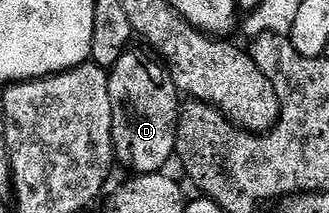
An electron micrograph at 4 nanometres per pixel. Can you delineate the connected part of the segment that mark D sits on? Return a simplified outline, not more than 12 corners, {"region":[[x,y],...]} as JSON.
{"region":[[157,54],[109,68],[114,158],[135,176],[176,155],[180,92]]}

